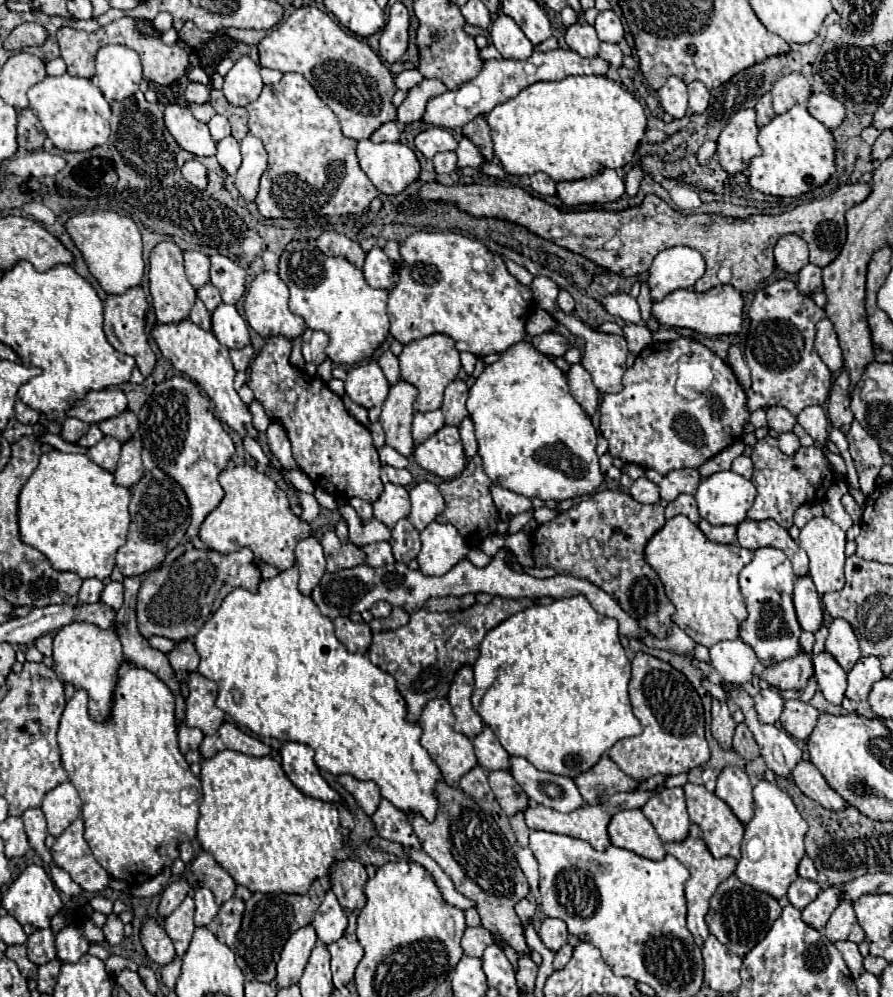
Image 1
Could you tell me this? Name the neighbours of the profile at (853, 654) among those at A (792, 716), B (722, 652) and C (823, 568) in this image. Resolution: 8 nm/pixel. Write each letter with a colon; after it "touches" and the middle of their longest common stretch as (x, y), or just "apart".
A: apart
B: apart
C: apart

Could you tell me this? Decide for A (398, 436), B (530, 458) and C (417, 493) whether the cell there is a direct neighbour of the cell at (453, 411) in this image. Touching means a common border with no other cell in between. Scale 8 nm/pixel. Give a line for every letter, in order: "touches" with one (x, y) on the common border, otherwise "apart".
A: apart
B: touches (466, 401)
C: apart

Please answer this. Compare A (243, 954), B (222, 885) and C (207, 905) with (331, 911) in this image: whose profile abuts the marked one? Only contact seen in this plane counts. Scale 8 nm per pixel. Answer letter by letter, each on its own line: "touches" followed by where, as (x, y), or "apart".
A: touches (318, 907)
B: apart
C: apart

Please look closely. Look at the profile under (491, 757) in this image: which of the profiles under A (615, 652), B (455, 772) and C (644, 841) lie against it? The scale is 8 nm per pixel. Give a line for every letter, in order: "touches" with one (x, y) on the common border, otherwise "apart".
A: touches (497, 738)
B: touches (474, 752)
C: apart

